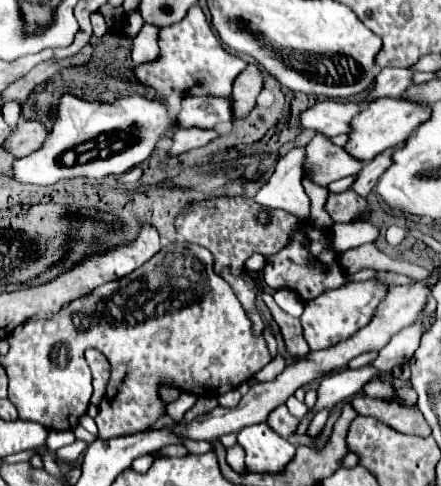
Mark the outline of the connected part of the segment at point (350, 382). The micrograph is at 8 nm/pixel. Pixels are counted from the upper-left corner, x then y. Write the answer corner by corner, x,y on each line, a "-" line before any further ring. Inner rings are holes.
361,367
361,369
343,369
335,375
323,377
321,387
319,387
319,399
313,409
321,411
325,407
333,407
339,401
345,401
359,393
365,383
371,379
385,379
385,373
373,369
373,367

